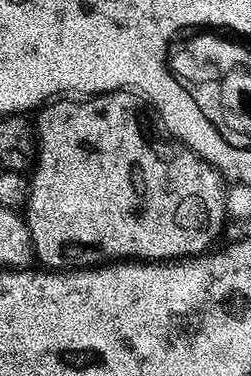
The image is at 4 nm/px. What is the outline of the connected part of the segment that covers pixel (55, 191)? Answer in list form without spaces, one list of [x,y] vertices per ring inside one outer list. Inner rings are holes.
[[[108,91],[90,97],[63,97],[38,112],[37,158],[29,175],[25,218],[36,260],[44,268],[82,269],[104,261],[183,259],[204,254],[212,246],[211,239],[218,237],[227,215],[223,176],[188,147],[150,139],[143,132],[138,102],[132,92]]]

